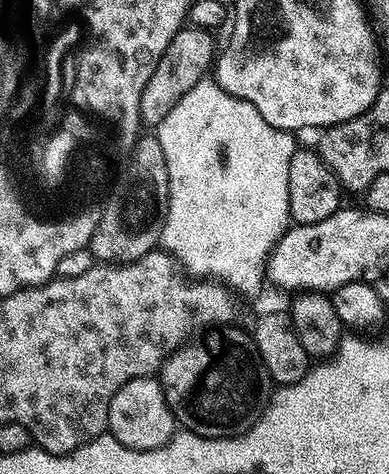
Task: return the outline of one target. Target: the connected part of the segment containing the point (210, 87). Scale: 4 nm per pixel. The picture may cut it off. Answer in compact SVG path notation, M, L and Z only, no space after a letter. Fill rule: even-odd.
M201 79L197 85L190 87L190 91L186 91L182 95L182 99L178 99L170 112L161 119L154 135L160 141L162 151L166 155L166 167L168 168L168 213L164 217L164 226L160 232L160 245L171 253L193 278L215 279L237 294L239 294L238 292L258 292L260 284L265 284L266 281L266 270L272 249L290 228L288 184L290 183L290 159L296 154L298 148L298 142L292 138L295 136L287 129L270 127L270 123L266 123L266 119L262 119L258 107L254 107L249 101L227 93L216 79L212 79L212 82L208 82L208 79Z

